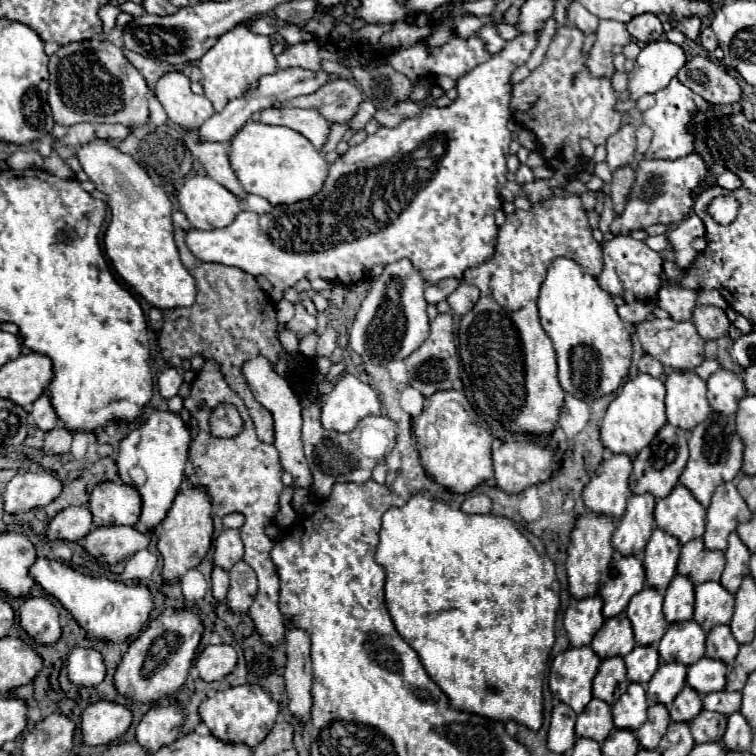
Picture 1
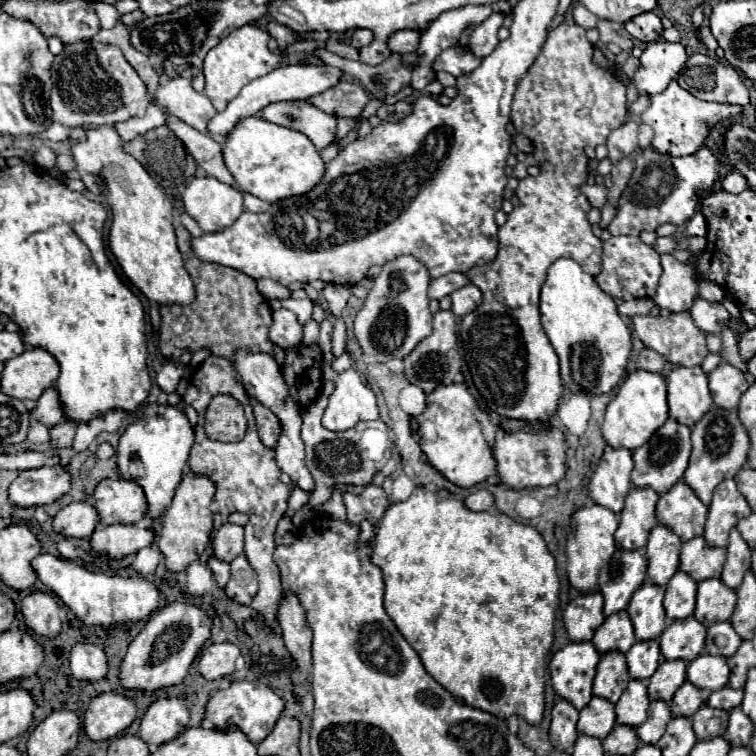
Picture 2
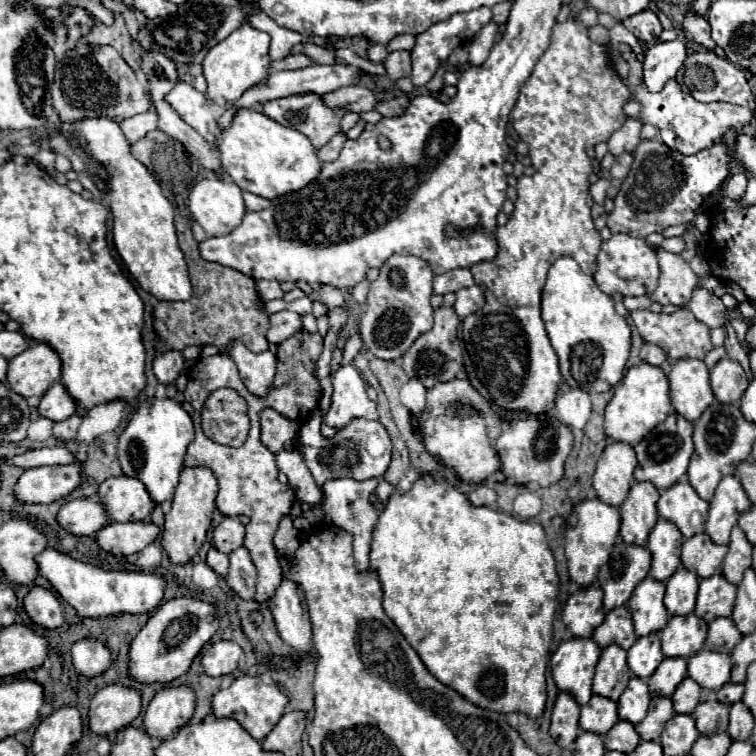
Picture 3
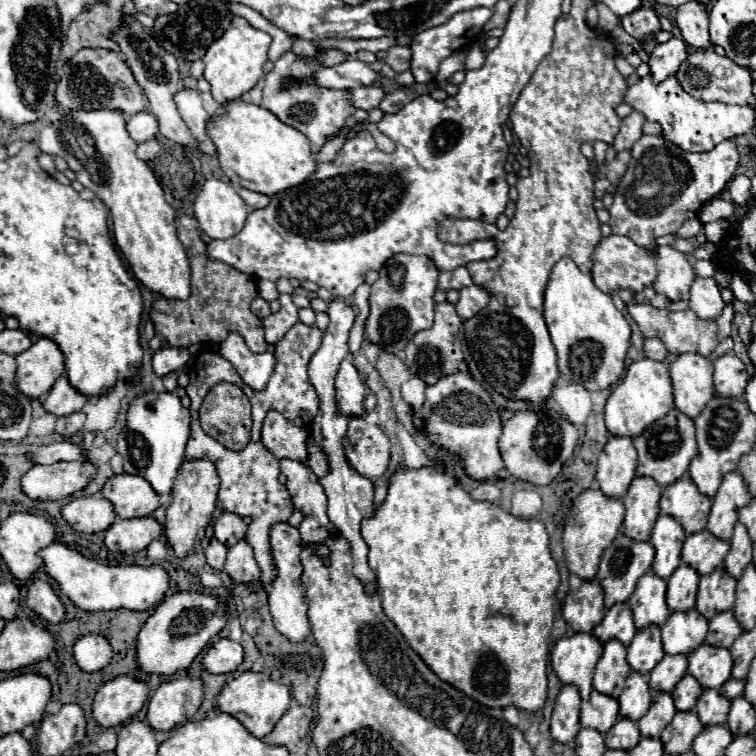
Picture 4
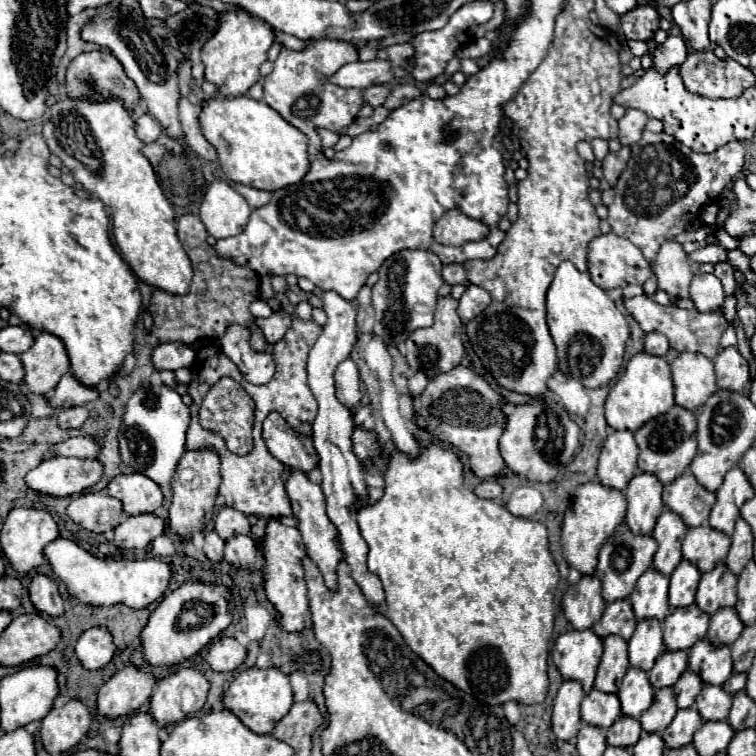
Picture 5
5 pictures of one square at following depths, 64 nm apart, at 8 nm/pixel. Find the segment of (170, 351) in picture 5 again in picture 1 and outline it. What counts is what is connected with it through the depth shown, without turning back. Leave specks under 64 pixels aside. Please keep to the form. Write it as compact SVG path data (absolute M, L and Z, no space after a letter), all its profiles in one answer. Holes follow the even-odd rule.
M168 368L160 374L158 378L158 388L160 388L160 396L170 400L172 396L178 394L180 390L180 384L182 384L182 370L176 370L176 368Z

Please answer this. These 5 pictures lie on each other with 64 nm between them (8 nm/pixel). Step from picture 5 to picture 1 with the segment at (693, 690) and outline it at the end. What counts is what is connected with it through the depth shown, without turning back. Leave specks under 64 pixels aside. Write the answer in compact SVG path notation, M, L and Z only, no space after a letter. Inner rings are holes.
M684 686L684 690L666 708L670 712L672 722L690 722L692 718L696 718L700 714L702 700L696 692L692 692L692 688Z

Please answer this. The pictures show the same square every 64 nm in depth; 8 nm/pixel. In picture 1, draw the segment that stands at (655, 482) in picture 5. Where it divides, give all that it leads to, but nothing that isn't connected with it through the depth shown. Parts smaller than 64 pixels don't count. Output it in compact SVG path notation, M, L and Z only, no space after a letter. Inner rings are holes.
M652 494L632 496L628 500L626 514L622 516L612 534L612 548L616 552L620 552L622 556L642 554L650 534L654 532L654 520L652 520L654 506L656 500Z

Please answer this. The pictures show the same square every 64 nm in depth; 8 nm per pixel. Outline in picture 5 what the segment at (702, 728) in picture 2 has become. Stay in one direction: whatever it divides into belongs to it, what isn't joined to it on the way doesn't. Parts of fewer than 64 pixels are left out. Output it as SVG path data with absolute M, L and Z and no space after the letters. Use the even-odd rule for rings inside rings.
M706 684L700 696L696 698L696 710L700 712L704 722L726 720L730 706L732 706L732 696L728 696L728 692L724 692L720 686L712 684Z

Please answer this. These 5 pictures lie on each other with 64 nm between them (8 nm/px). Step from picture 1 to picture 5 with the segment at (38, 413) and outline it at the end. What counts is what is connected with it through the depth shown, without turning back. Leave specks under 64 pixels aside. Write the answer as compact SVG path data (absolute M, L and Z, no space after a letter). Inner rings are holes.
M70 372L62 376L62 380L56 384L52 396L50 396L50 406L52 408L72 408L72 406L84 406L92 400L98 398L98 392L92 388L84 388Z

